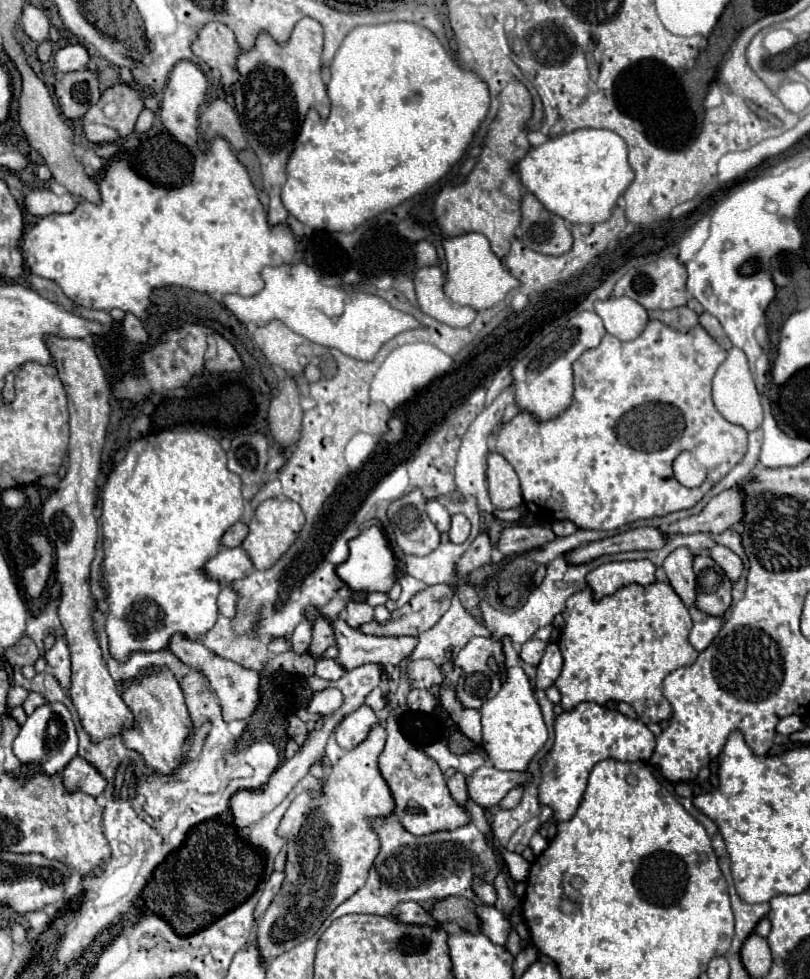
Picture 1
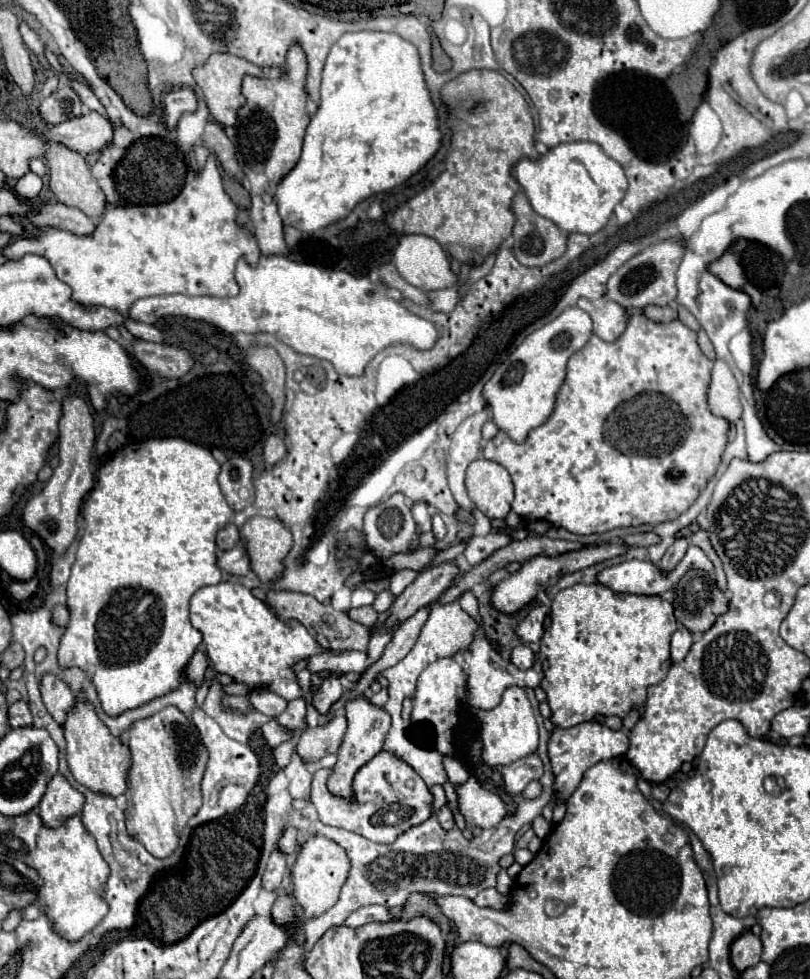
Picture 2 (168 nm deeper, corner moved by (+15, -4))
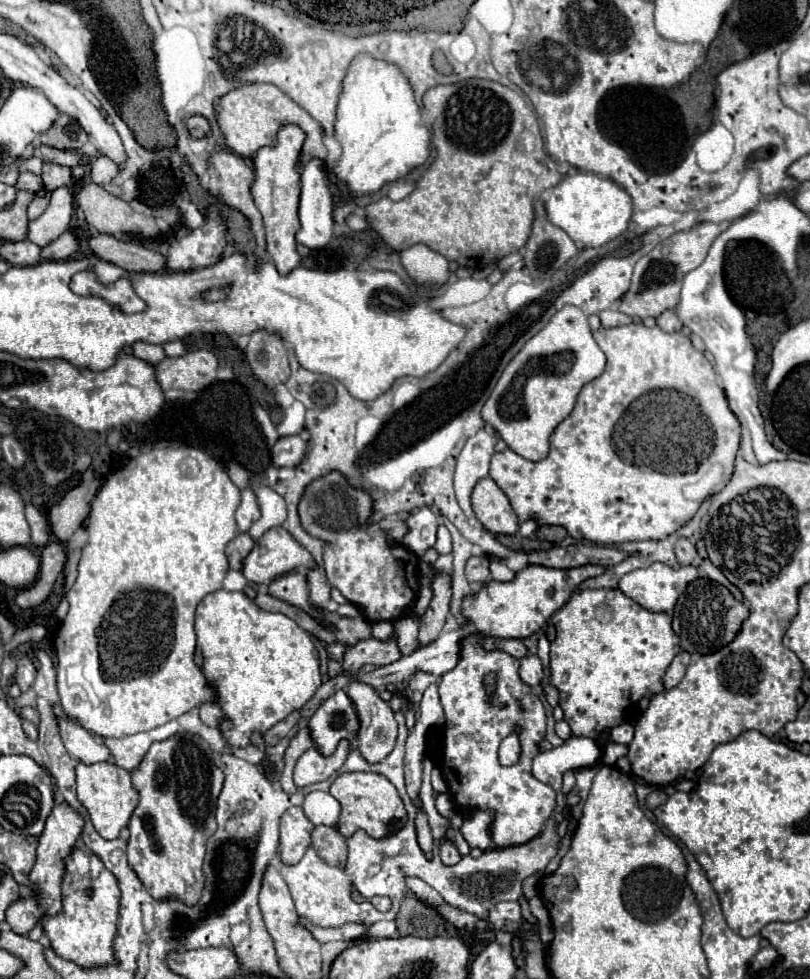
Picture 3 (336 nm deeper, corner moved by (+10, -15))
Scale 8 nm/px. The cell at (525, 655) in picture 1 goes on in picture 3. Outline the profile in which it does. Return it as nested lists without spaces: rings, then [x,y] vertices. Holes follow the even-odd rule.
[[[526,656],[526,658],[522,658],[520,678],[522,678],[528,686],[540,684],[540,680],[542,680],[542,662],[538,660],[538,656]]]

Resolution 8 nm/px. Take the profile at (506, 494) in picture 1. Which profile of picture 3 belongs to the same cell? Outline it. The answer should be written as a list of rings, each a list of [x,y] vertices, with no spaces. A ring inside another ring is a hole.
[[[482,478],[472,492],[472,510],[492,534],[516,534],[518,516],[508,496],[492,478]]]

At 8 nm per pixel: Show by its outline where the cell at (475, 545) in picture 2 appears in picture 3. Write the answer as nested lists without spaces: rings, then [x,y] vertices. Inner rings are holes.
[[[480,556],[480,558],[470,558],[466,562],[466,578],[468,582],[486,582],[490,576],[490,558]]]

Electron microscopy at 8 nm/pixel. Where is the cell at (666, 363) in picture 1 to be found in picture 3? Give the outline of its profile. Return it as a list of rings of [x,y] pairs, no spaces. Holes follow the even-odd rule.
[[[628,324],[628,326],[618,326],[618,328],[600,328],[594,332],[594,338],[596,338],[596,344],[600,346],[600,350],[606,354],[606,368],[598,378],[594,378],[582,386],[572,414],[566,420],[562,420],[558,424],[558,428],[554,430],[554,434],[550,436],[548,456],[544,460],[532,462],[532,460],[518,456],[510,448],[506,448],[504,452],[498,452],[492,456],[490,478],[506,492],[506,496],[510,498],[512,508],[516,510],[520,520],[526,520],[526,516],[538,516],[538,520],[542,520],[542,524],[564,526],[568,530],[568,534],[576,540],[588,540],[588,542],[604,544],[604,546],[622,544],[622,542],[630,542],[630,540],[664,540],[666,536],[670,536],[672,532],[676,532],[678,528],[688,524],[694,518],[694,514],[698,512],[700,504],[706,498],[720,492],[732,478],[734,458],[736,458],[736,450],[740,444],[738,420],[732,414],[732,410],[728,408],[726,394],[716,382],[714,368],[710,366],[706,356],[692,346],[692,342],[686,334],[682,334],[682,332],[670,334],[670,332],[660,330],[658,326],[646,328],[644,324]]]

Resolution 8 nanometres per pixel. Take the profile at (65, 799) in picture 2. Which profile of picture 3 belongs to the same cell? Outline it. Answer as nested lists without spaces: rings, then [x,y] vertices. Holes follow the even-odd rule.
[[[66,802],[56,804],[54,810],[50,812],[50,816],[46,818],[46,828],[40,834],[40,844],[38,844],[38,860],[36,860],[36,864],[34,864],[34,868],[30,872],[30,880],[36,884],[38,894],[36,896],[30,896],[30,898],[22,898],[22,900],[14,902],[6,910],[6,922],[10,924],[10,930],[12,932],[16,932],[20,936],[26,936],[40,922],[40,918],[44,914],[52,916],[52,914],[60,912],[60,908],[62,908],[60,882],[62,882],[62,876],[64,876],[64,856],[72,850],[74,842],[80,838],[82,824],[84,824],[82,814],[76,812]]]

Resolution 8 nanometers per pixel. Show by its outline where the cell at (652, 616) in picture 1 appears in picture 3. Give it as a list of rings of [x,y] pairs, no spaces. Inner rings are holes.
[[[600,588],[574,592],[552,616],[552,622],[556,626],[556,640],[550,646],[550,684],[560,692],[560,708],[564,710],[564,720],[570,724],[572,736],[598,738],[602,730],[622,724],[632,704],[638,704],[644,696],[664,692],[662,676],[680,652],[680,640],[670,626],[668,614],[644,610],[616,588]]]

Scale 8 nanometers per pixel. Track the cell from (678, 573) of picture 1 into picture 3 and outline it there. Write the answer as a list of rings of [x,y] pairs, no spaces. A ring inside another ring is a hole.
[[[680,538],[676,542],[676,558],[678,558],[678,564],[680,566],[688,566],[696,560],[696,546],[692,540],[688,538]]]

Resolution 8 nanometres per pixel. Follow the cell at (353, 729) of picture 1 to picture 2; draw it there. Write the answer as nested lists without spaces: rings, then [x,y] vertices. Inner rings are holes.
[[[335,715],[325,721],[325,717],[319,719],[319,725],[313,729],[305,729],[301,733],[301,739],[295,747],[297,755],[309,763],[309,761],[319,761],[325,757],[325,753],[337,753],[343,735],[347,729],[347,721],[343,715]]]

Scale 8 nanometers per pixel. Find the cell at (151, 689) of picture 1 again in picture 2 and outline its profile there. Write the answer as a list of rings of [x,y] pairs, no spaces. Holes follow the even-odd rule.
[[[169,707],[149,717],[149,721],[137,721],[121,741],[129,747],[133,759],[125,791],[127,833],[153,857],[165,859],[173,855],[185,823],[201,807],[201,779],[207,767],[207,749],[191,719],[179,709]]]

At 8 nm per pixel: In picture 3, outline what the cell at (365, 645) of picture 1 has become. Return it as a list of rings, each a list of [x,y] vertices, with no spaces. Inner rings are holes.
[[[344,690],[330,696],[310,718],[310,730],[322,754],[332,754],[342,738],[352,740],[358,734],[358,716]]]

